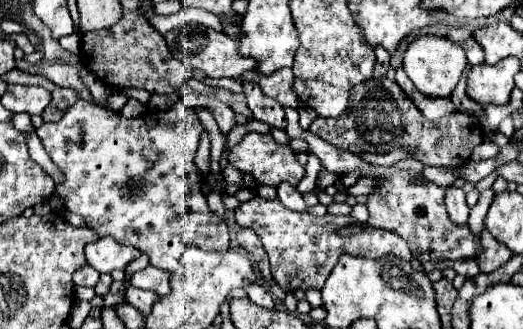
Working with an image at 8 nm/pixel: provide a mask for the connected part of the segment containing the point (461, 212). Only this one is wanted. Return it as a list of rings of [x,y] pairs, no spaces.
[[[447,187],[445,189],[445,205],[447,205],[447,213],[453,219],[453,223],[467,223],[469,205],[465,201],[465,191],[463,189]]]

